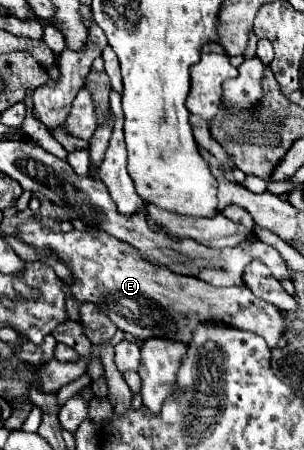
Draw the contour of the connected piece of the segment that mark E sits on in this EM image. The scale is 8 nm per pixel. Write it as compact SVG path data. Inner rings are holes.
M25 222L19 226L19 236L33 246L53 248L71 268L75 284L71 292L77 300L95 302L121 330L133 334L137 340L169 338L189 344L193 330L205 322L221 322L239 330L249 330L265 338L269 346L277 346L281 334L287 330L285 314L259 300L247 286L241 288L213 288L199 278L173 274L165 266L145 262L133 246L119 242L103 230L93 232L53 232L39 222Z

